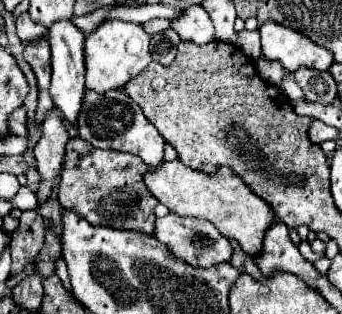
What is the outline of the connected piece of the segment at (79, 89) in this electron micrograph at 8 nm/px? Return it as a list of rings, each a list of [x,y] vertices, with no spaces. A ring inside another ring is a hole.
[[[58,21],[48,29],[48,43],[52,49],[50,95],[52,95],[54,105],[62,111],[64,119],[68,119],[74,125],[78,115],[80,115],[82,101],[86,95],[86,85],[84,85],[84,33],[72,21]]]

